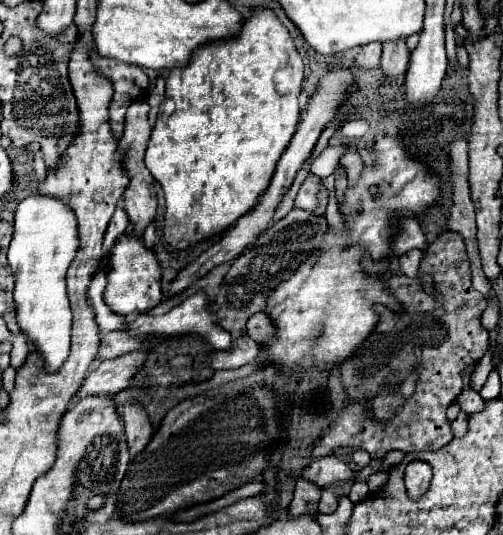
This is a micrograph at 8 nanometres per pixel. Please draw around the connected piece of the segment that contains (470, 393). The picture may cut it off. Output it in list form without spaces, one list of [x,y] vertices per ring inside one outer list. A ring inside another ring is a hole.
[[[473,363],[463,371],[464,390],[462,391],[462,395],[456,399],[458,405],[460,405],[460,409],[466,411],[466,413],[470,413],[470,415],[484,409],[484,399],[478,395],[478,391],[474,391],[470,387],[470,376],[476,365],[477,363]]]

